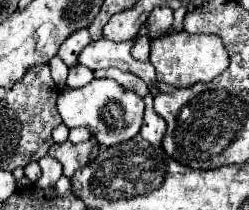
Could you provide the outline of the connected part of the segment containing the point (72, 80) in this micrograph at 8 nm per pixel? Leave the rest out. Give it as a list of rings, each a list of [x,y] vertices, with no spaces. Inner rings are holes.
[[[73,66],[71,70],[69,70],[69,78],[67,78],[67,86],[69,88],[79,88],[79,86],[83,86],[83,84],[87,84],[89,80],[93,80],[95,76],[93,76],[93,70],[91,68],[87,68],[87,66]]]

